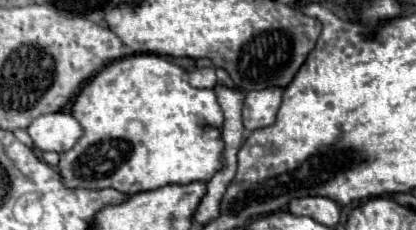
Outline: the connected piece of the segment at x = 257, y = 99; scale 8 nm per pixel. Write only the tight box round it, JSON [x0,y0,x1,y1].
[242,87,284,131]

